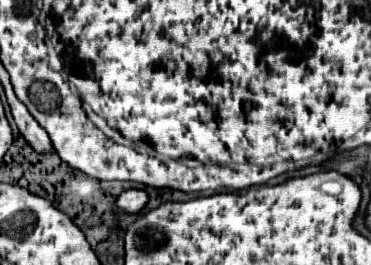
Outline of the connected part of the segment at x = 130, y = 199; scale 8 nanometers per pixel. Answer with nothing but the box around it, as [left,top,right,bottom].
[117,188,149,214]

